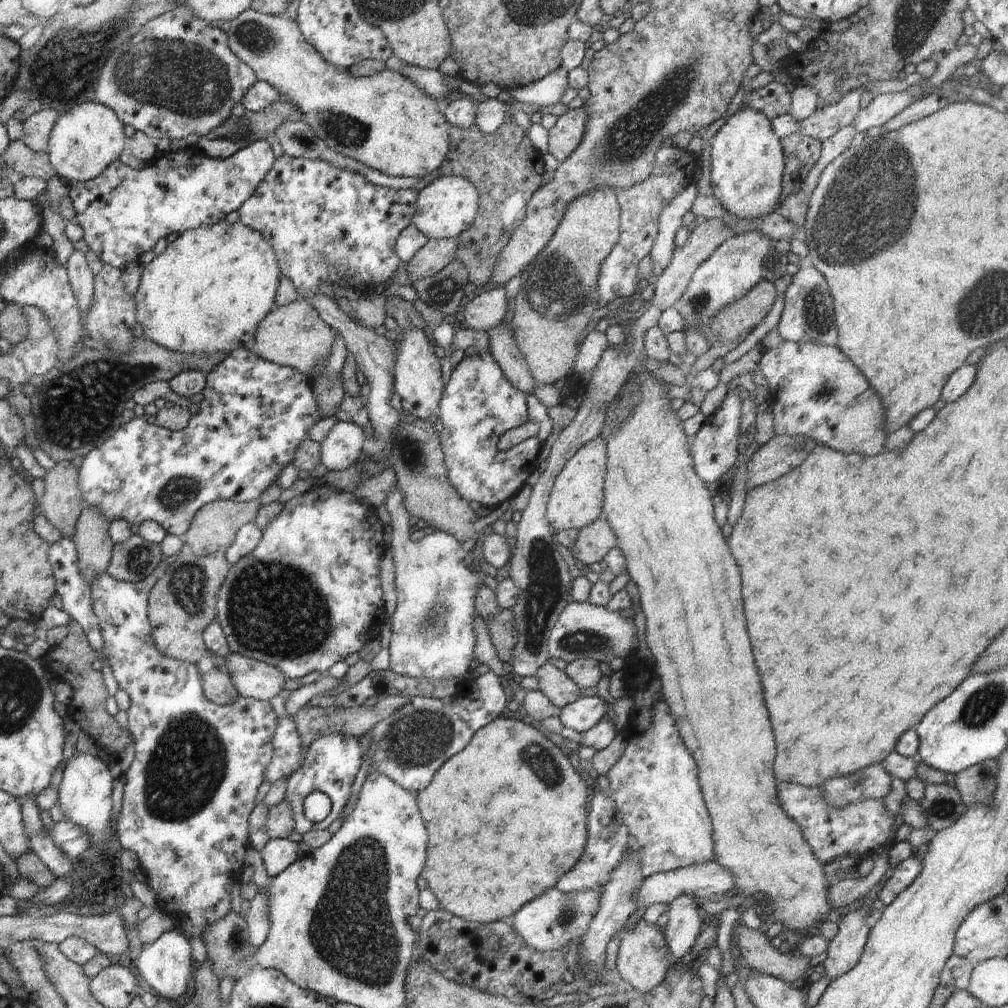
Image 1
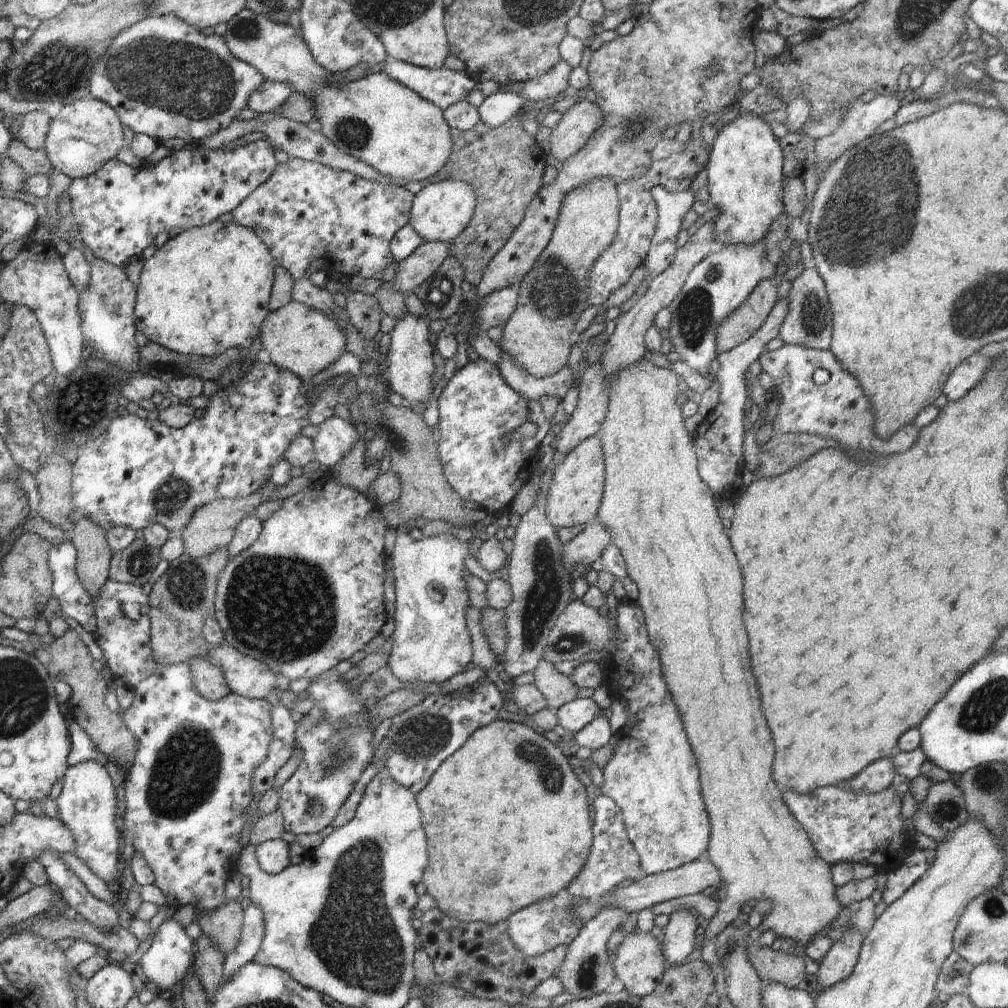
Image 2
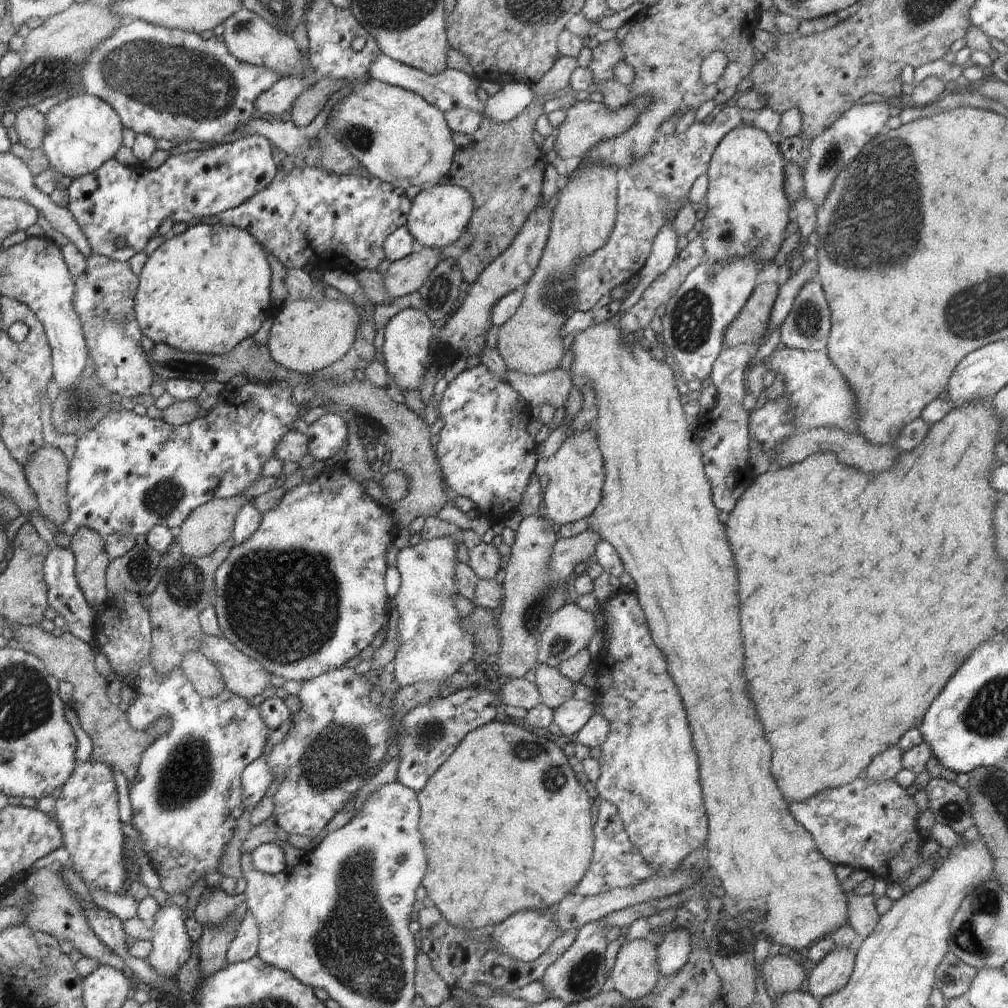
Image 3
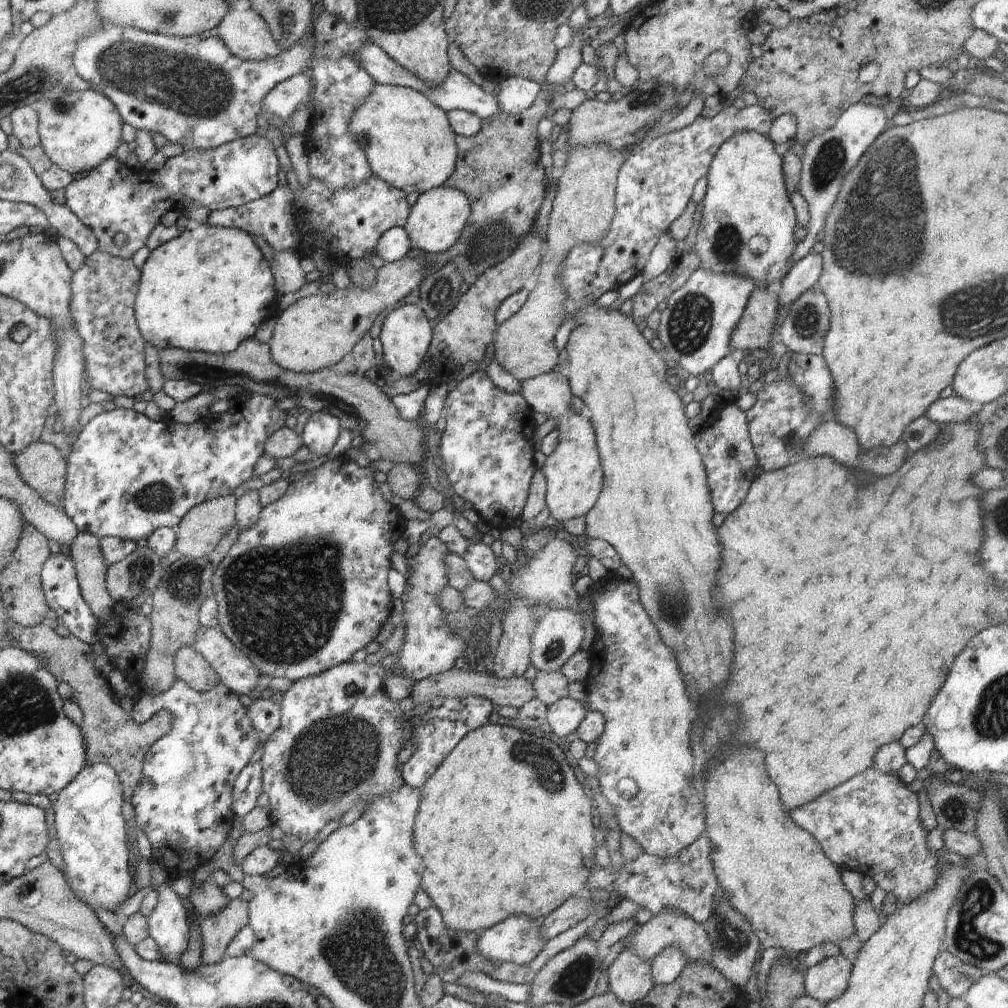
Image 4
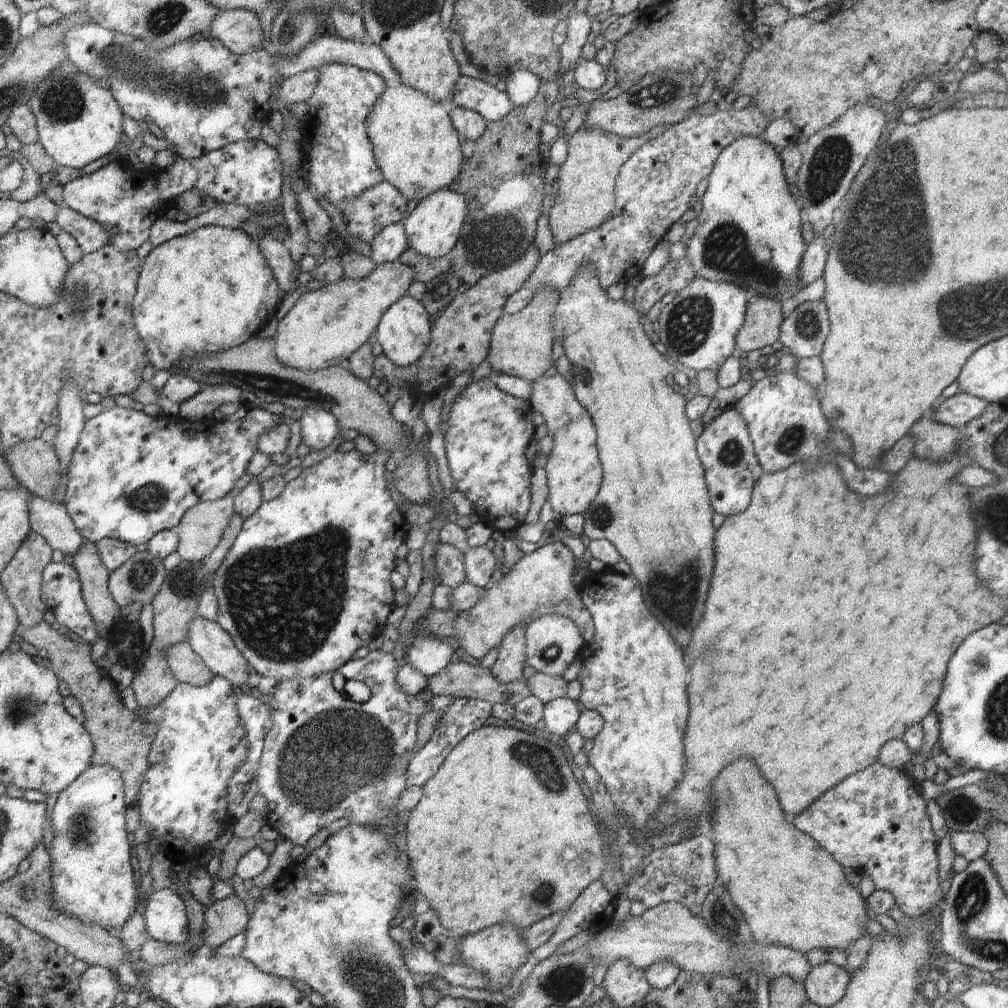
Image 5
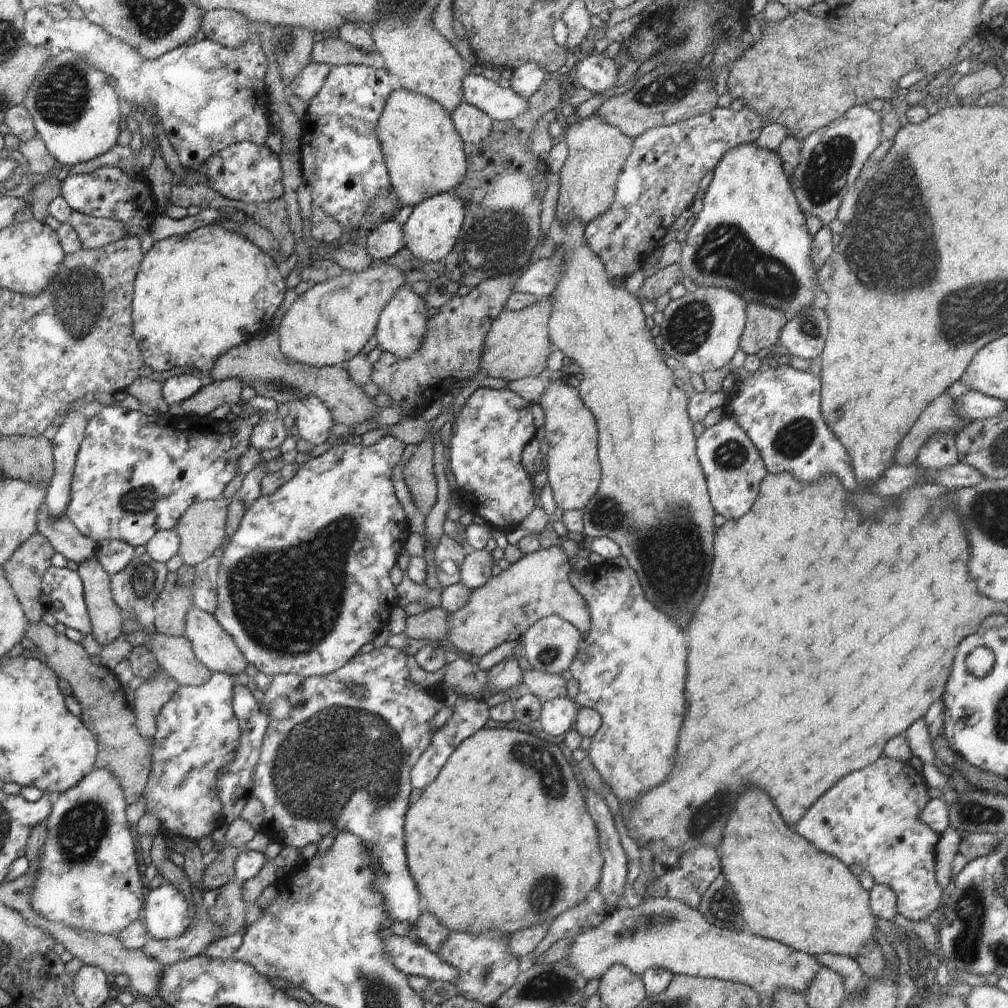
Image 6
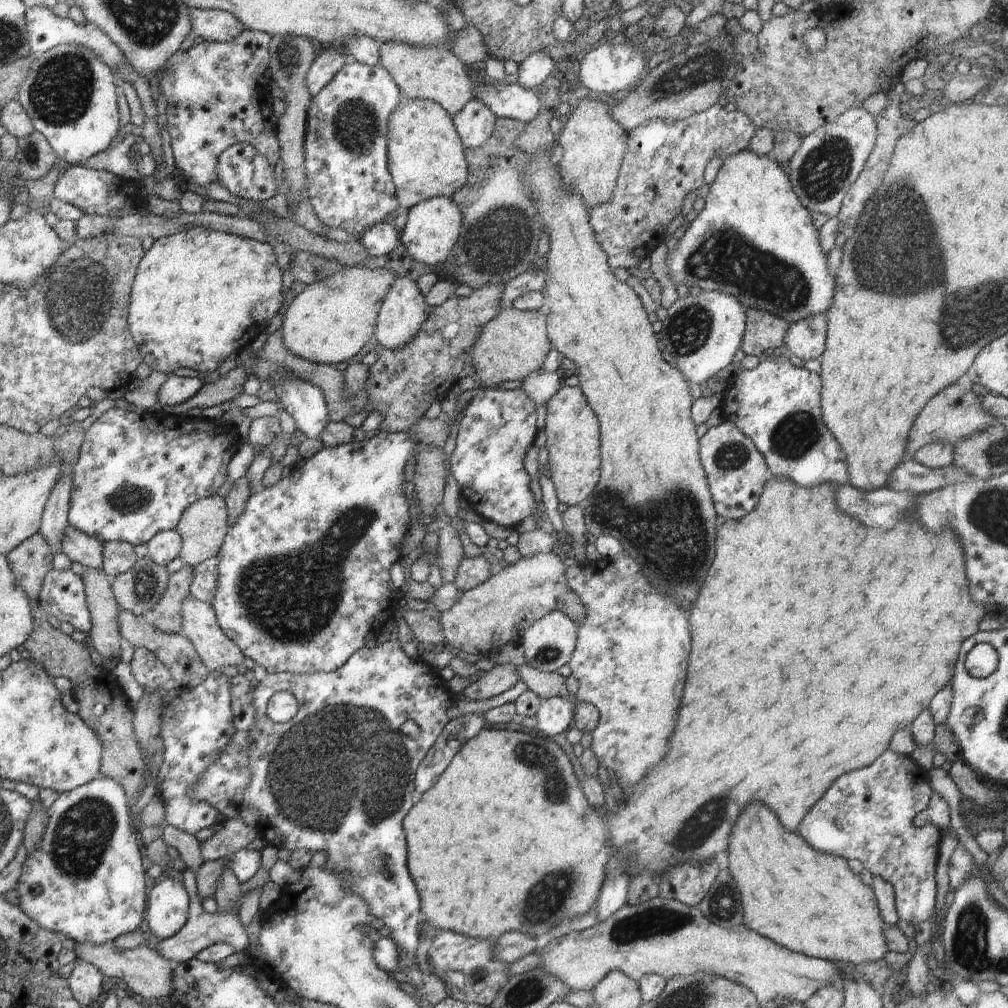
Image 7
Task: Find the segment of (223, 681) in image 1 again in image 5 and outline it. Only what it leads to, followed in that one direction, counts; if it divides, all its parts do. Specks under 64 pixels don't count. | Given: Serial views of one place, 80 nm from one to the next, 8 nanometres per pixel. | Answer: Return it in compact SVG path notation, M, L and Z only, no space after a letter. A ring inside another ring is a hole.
M178 642L166 648L162 660L169 666L178 683L202 687L207 686L214 678L208 666L192 651L188 642Z

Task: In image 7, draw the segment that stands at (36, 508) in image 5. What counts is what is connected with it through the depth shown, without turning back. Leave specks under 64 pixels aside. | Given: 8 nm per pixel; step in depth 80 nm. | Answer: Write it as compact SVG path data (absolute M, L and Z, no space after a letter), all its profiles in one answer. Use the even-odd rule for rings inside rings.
M70 523L64 528L59 548L66 554L72 563L81 564L83 567L103 568L103 546L94 537L79 531Z

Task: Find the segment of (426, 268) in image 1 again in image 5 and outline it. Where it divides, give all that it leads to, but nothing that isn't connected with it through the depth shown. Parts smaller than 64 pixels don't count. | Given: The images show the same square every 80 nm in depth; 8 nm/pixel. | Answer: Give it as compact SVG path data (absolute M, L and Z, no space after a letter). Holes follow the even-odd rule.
M395 261L377 265L362 280L344 277L304 293L278 324L274 336L276 358L297 370L321 370L349 360L375 334L382 314L407 295L413 279L412 268Z

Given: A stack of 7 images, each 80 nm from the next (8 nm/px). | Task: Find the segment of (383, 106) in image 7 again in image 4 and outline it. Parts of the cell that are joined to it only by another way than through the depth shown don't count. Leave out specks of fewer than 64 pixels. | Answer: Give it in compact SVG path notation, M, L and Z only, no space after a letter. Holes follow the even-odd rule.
M326 9L318 14L311 26L315 44L311 54L311 68L316 83L310 99L315 111L309 130L303 134L309 151L309 170L311 176L324 181L331 192L336 189L351 189L374 175L364 151L349 132L351 114L376 84L372 75L353 57L364 46L362 39L365 32L359 22L346 24Z

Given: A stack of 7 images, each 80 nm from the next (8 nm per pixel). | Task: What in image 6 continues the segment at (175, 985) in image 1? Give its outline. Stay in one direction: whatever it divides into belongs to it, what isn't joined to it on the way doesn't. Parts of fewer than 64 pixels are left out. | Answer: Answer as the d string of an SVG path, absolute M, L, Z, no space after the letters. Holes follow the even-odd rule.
M169 883L161 884L146 893L142 919L152 939L181 937L190 925L184 896Z

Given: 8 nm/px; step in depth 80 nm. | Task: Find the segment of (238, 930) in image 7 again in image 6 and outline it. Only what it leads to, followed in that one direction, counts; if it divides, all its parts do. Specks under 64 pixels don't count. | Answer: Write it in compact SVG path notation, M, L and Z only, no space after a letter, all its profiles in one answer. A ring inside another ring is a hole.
M192 888L198 907L198 913L194 923L190 924L188 930L175 939L156 940L150 938L141 948L150 958L160 962L165 967L195 957L204 948L216 940L219 926L208 916L207 907L202 900L202 892Z

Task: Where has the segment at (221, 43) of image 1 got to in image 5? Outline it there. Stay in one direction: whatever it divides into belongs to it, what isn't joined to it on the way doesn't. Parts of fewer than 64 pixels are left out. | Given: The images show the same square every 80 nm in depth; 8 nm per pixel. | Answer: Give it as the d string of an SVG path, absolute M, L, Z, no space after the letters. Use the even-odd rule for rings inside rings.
M96 23L70 28L64 34L62 42L66 48L67 59L80 71L97 80L110 80L108 90L116 98L122 115L126 114L128 118L136 120L143 126L156 124L160 130L164 131L168 142L174 146L177 156L184 160L196 160L230 143L260 140L262 125L267 122L271 113L272 86L278 82L278 78L286 79L304 70L321 68L324 64L348 64L374 72L382 76L386 82L394 78L400 80L400 76L396 74L392 64L388 62L388 58L376 44L346 41L328 32L319 33L308 46L304 46L296 54L291 54L290 58L282 58L272 50L260 48L256 48L250 54L233 54L220 43L220 40L212 37L208 40L184 40L184 42L158 50L144 44L144 40L136 36L114 32ZM460 76L456 83L449 106L474 110L488 122L504 120L516 108L506 92L500 92L498 88L482 80L466 76Z

